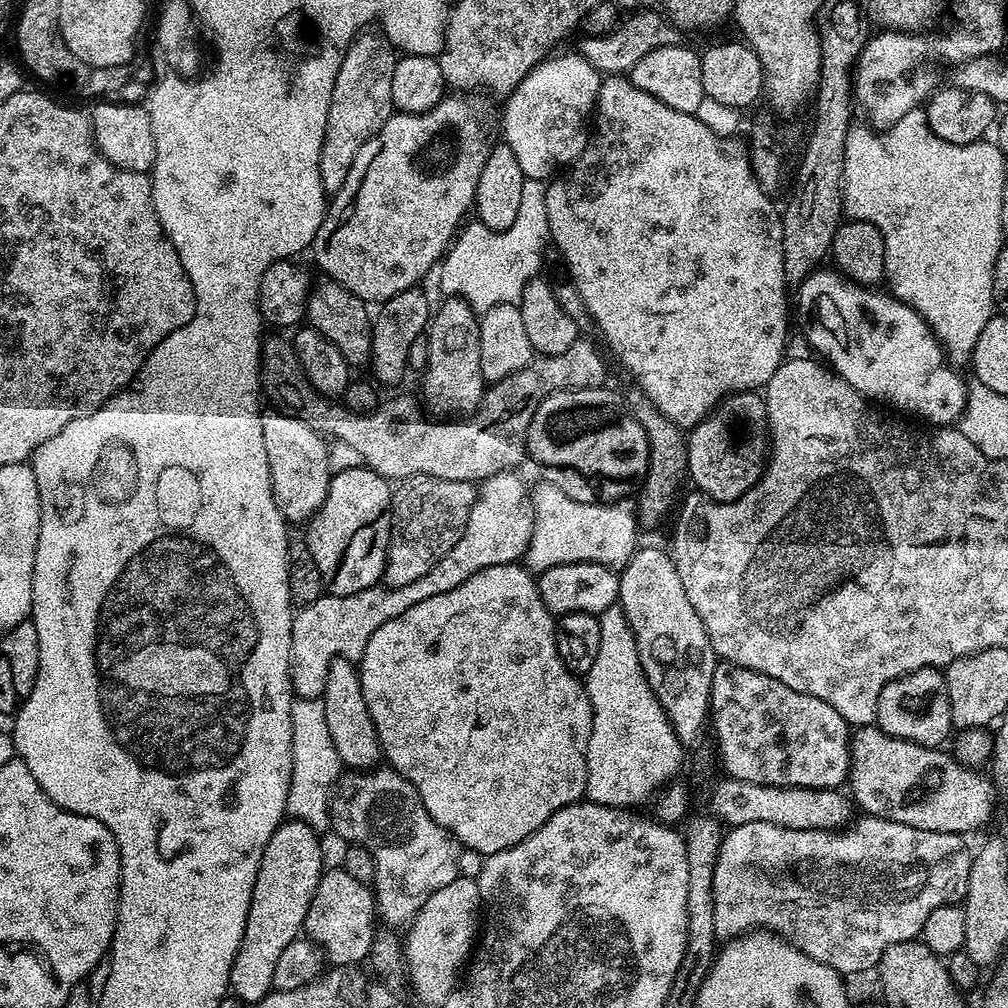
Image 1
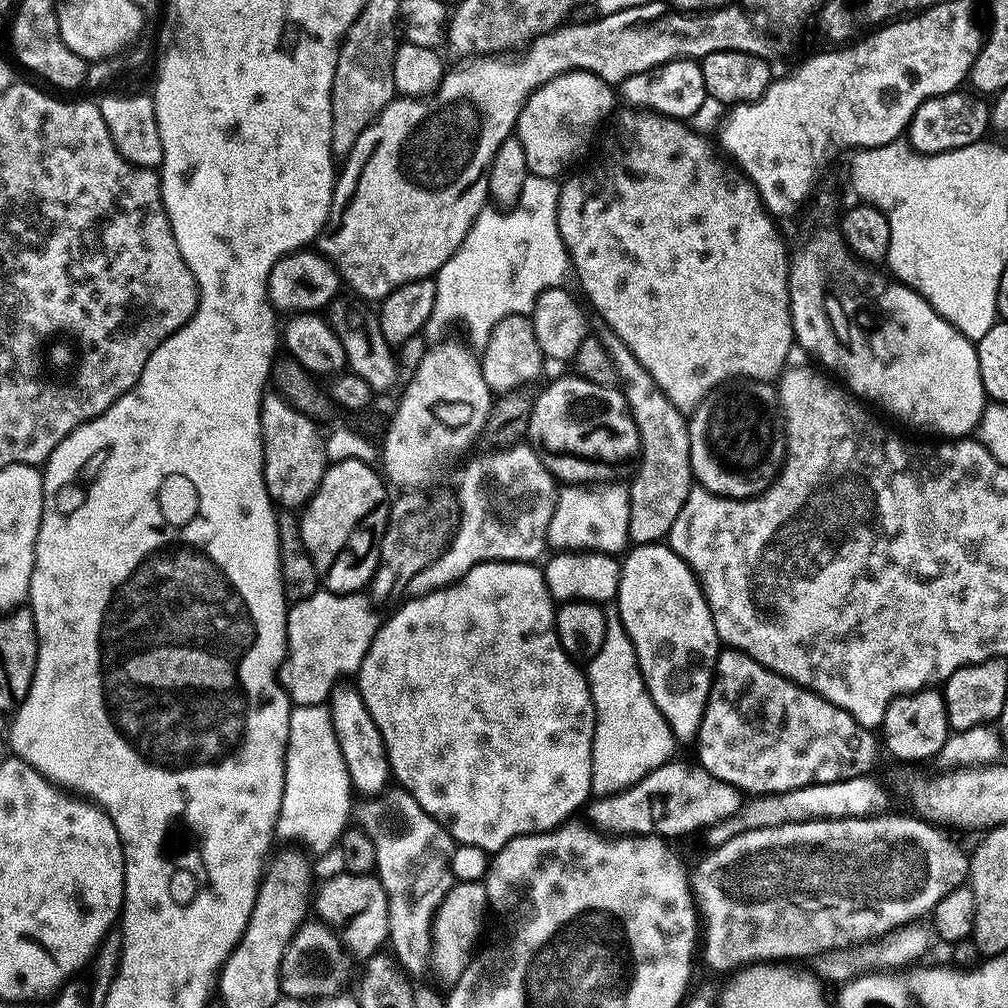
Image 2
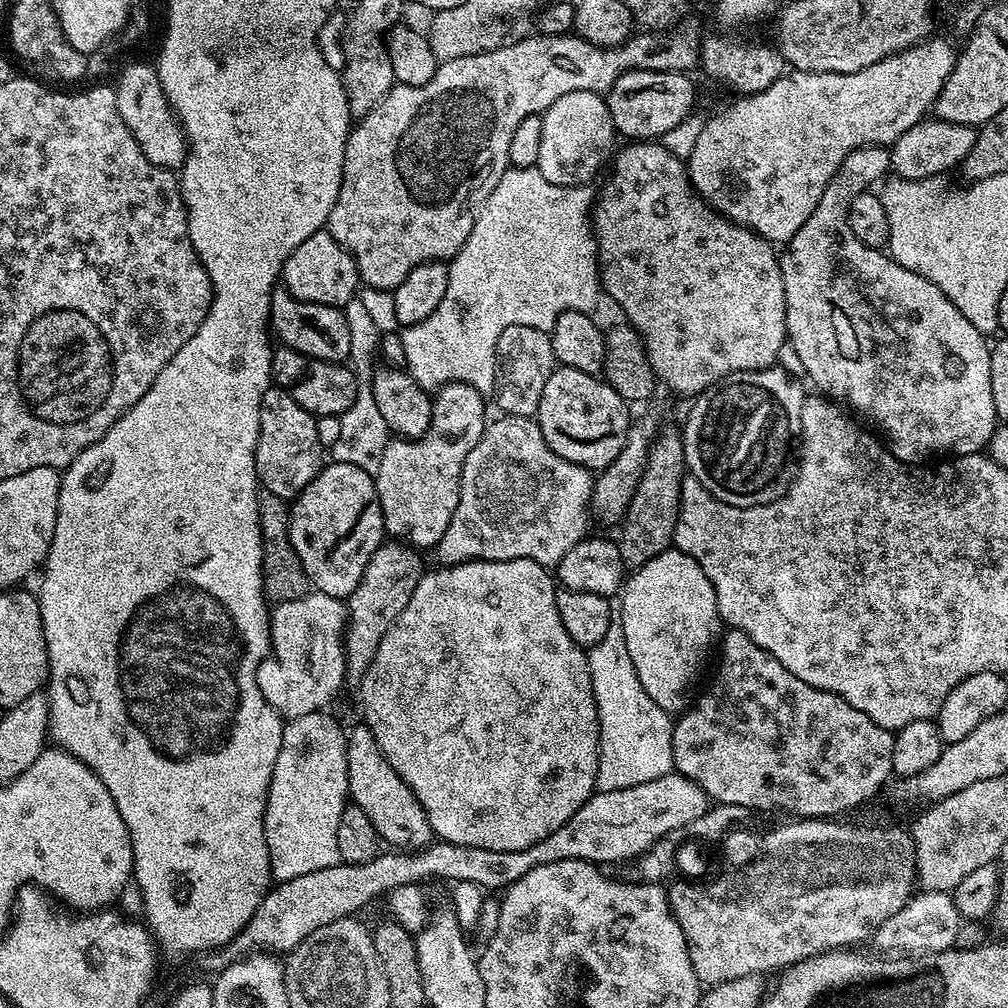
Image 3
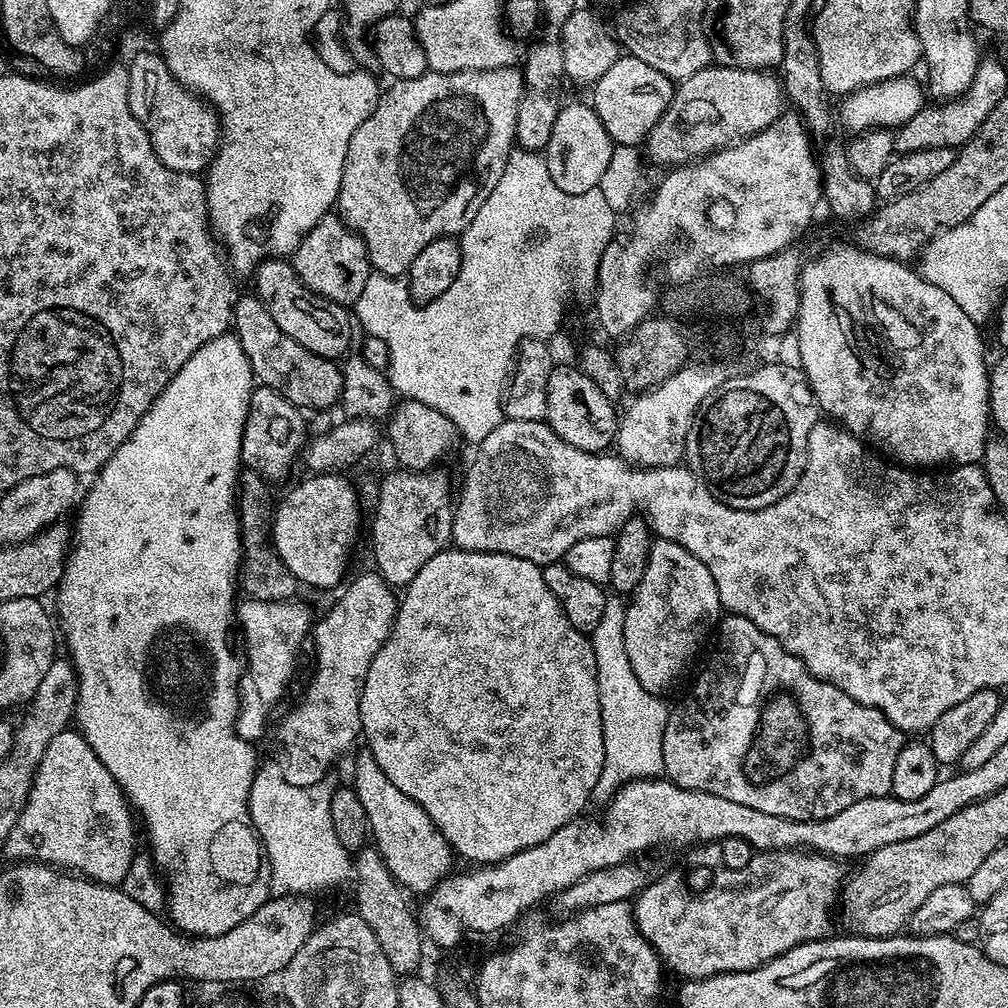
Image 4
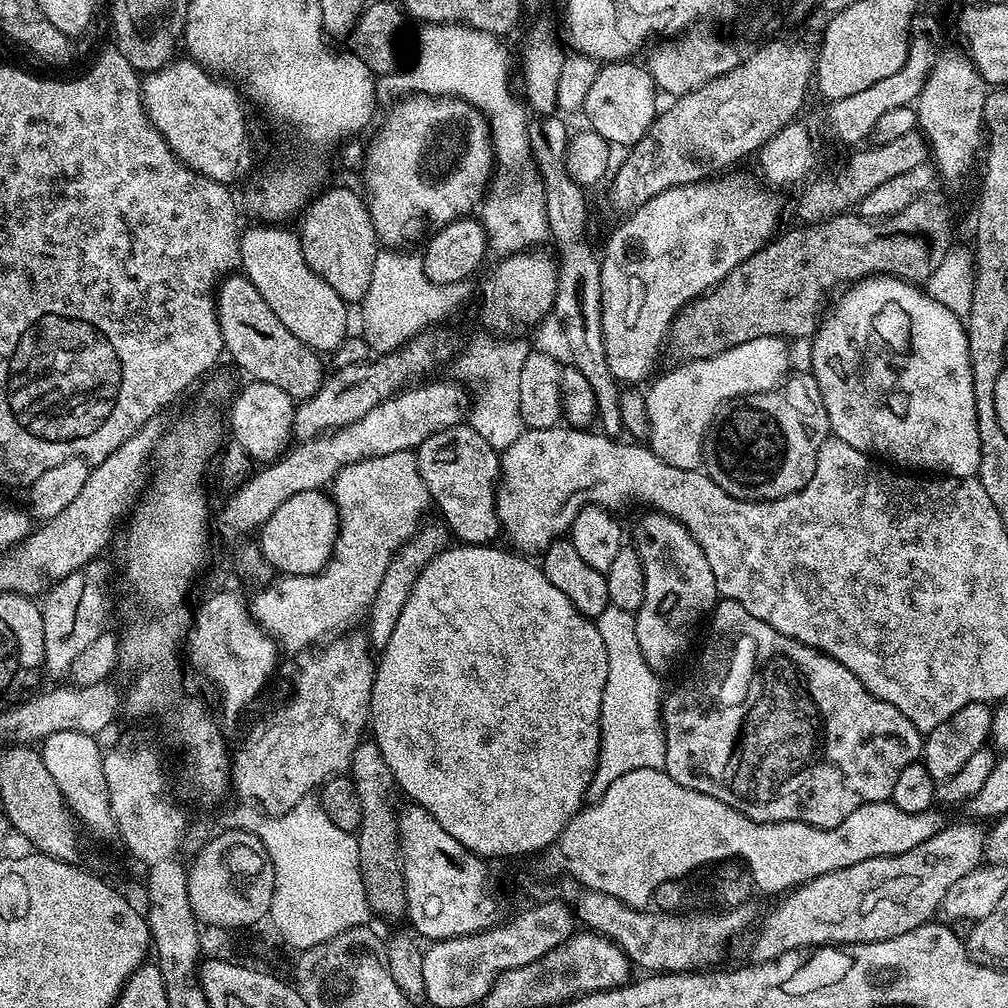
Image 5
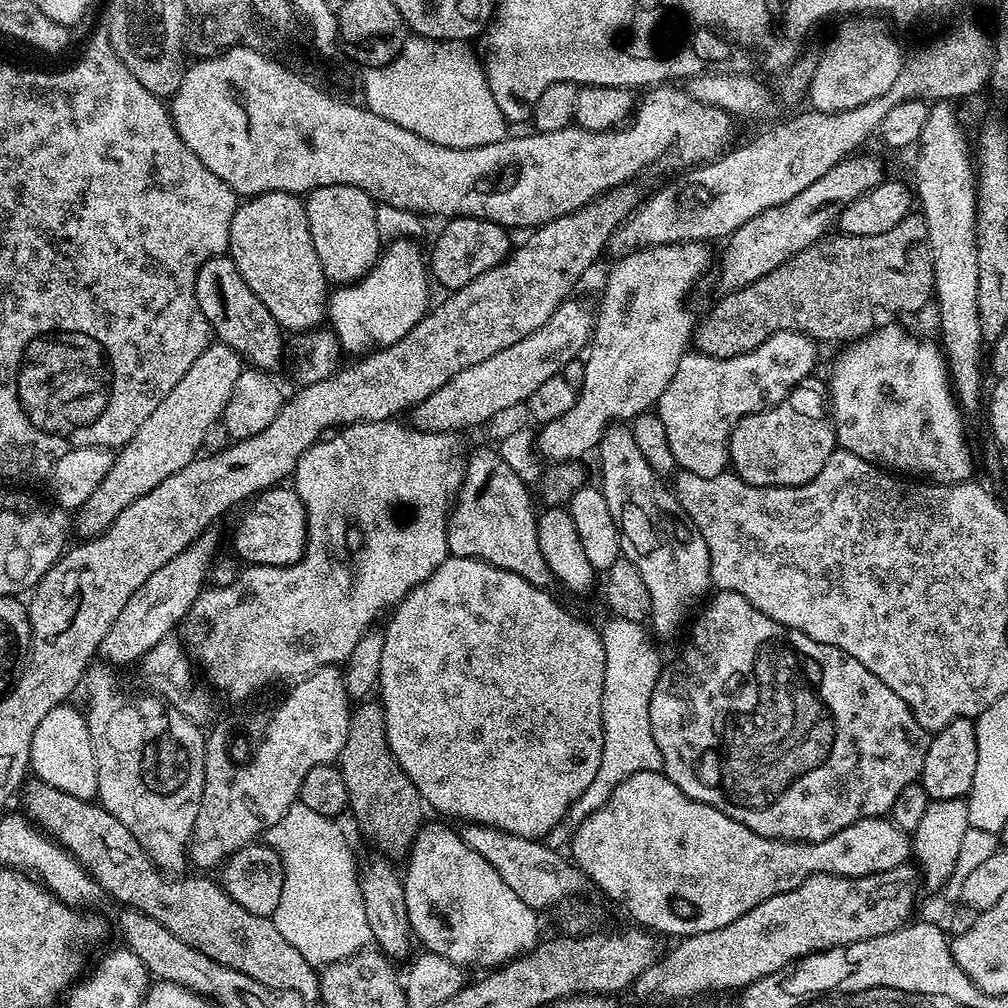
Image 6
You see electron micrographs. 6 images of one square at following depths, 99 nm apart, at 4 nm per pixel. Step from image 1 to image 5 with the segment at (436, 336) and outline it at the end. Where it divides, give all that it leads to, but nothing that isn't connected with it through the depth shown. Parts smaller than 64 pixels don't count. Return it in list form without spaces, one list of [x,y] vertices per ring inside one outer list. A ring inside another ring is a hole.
[[[421,523],[416,533],[392,555],[390,566],[386,566],[386,572],[382,574],[382,582],[378,582],[378,590],[374,594],[372,604],[366,613],[368,628],[366,635],[368,643],[373,649],[383,650],[386,642],[390,642],[390,634],[394,634],[394,625],[402,614],[402,606],[406,606],[406,598],[410,598],[410,590],[414,590],[414,582],[418,582],[418,574],[427,564],[434,559],[439,552],[444,551],[450,544],[450,533],[447,524]]]

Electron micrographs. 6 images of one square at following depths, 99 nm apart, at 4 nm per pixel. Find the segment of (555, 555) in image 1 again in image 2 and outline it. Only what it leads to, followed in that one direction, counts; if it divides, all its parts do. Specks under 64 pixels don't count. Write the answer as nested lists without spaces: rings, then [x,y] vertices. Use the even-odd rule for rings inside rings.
[[[572,482],[561,487],[556,509],[548,523],[546,537],[556,550],[585,550],[620,554],[629,543],[627,523],[630,522],[629,485],[613,482]]]

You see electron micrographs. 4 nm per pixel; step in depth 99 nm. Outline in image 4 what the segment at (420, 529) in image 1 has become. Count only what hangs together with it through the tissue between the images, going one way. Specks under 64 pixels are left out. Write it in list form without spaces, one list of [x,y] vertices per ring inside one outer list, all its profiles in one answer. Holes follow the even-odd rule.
[[[375,570],[364,572],[336,601],[332,609],[324,617],[315,621],[310,633],[310,644],[316,647],[316,669],[312,672],[312,681],[304,688],[304,697],[293,712],[284,716],[280,724],[280,744],[284,747],[282,759],[284,776],[294,786],[310,786],[325,779],[329,775],[332,763],[355,742],[360,731],[360,703],[362,702],[362,686],[366,686],[366,674],[370,670],[370,662],[374,662],[374,654],[380,647],[396,621],[398,596],[391,584],[387,584]]]

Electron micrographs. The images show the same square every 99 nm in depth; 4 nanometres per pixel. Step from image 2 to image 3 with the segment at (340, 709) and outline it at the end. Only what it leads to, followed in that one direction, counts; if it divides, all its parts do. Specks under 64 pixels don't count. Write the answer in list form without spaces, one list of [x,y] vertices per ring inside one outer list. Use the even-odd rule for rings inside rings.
[[[366,726],[347,733],[348,742],[348,794],[351,803],[366,813],[374,822],[374,830],[385,845],[400,850],[418,850],[433,843],[434,833],[418,798],[402,782],[402,778],[386,762],[374,734]],[[397,844],[397,845],[394,845]]]

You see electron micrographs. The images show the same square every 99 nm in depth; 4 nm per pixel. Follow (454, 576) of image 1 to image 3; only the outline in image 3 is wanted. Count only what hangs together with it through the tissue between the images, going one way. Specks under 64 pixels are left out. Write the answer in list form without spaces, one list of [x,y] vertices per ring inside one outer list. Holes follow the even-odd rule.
[[[501,415],[500,420],[496,420],[485,427],[482,438],[464,463],[462,478],[460,479],[460,497],[458,506],[454,510],[454,518],[450,518],[450,526],[446,526],[446,534],[437,542],[434,549],[434,555],[437,556],[441,565],[464,564],[468,560],[517,560],[526,558],[533,560],[545,566],[555,566],[574,545],[589,535],[588,516],[590,517],[590,501],[592,499],[592,490],[594,487],[594,476],[589,469],[583,468],[581,464],[576,464],[573,460],[567,460],[560,456],[550,446],[546,446],[546,440],[542,438],[542,430],[537,426],[535,419],[526,416],[505,416]],[[311,590],[304,597],[293,601],[277,603],[270,612],[270,656],[264,659],[256,671],[258,690],[268,705],[279,712],[281,717],[293,720],[302,714],[322,712],[328,703],[346,684],[346,661],[344,659],[344,629],[348,623],[348,610],[345,601],[338,596],[322,594]]]

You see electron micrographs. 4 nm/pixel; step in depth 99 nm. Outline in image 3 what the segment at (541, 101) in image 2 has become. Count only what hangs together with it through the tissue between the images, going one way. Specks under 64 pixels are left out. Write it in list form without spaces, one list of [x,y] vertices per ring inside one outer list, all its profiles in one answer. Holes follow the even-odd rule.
[[[574,90],[562,94],[562,98],[542,113],[540,121],[542,142],[538,145],[538,162],[534,167],[540,171],[542,178],[558,186],[584,186],[592,182],[588,180],[595,178],[604,159],[606,164],[613,151],[614,129],[607,99],[599,92]]]

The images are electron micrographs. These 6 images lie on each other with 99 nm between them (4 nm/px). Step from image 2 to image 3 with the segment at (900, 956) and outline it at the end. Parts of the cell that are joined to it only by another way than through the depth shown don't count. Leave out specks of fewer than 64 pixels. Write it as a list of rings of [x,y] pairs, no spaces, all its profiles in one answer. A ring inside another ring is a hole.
[[[922,890],[913,895],[908,904],[898,910],[898,914],[886,918],[886,922],[876,928],[874,941],[884,954],[899,954],[904,958],[929,957],[935,952],[947,952],[956,948],[961,923],[960,911],[949,893]]]

